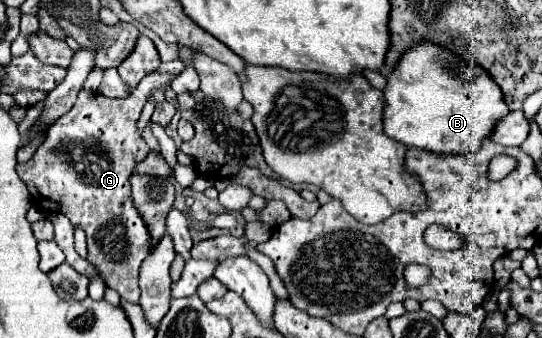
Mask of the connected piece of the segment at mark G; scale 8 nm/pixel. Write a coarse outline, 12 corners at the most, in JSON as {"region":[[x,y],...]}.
{"region":[[160,64],[124,100],[80,90],[16,166],[32,200],[86,232],[88,262],[138,304],[152,248],[130,176]]}

